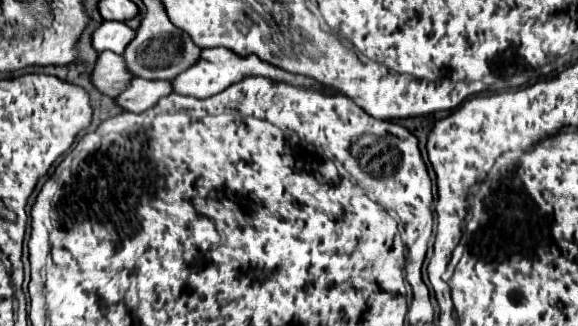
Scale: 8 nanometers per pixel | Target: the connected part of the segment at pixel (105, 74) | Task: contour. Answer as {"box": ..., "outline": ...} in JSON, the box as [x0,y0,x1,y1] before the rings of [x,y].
{"box":[90,50,132,98],"outline":[[[106,50],[98,54],[90,80],[100,94],[112,98],[112,96],[118,96],[128,86],[128,82],[132,80],[132,74],[126,70],[122,56]]]}

